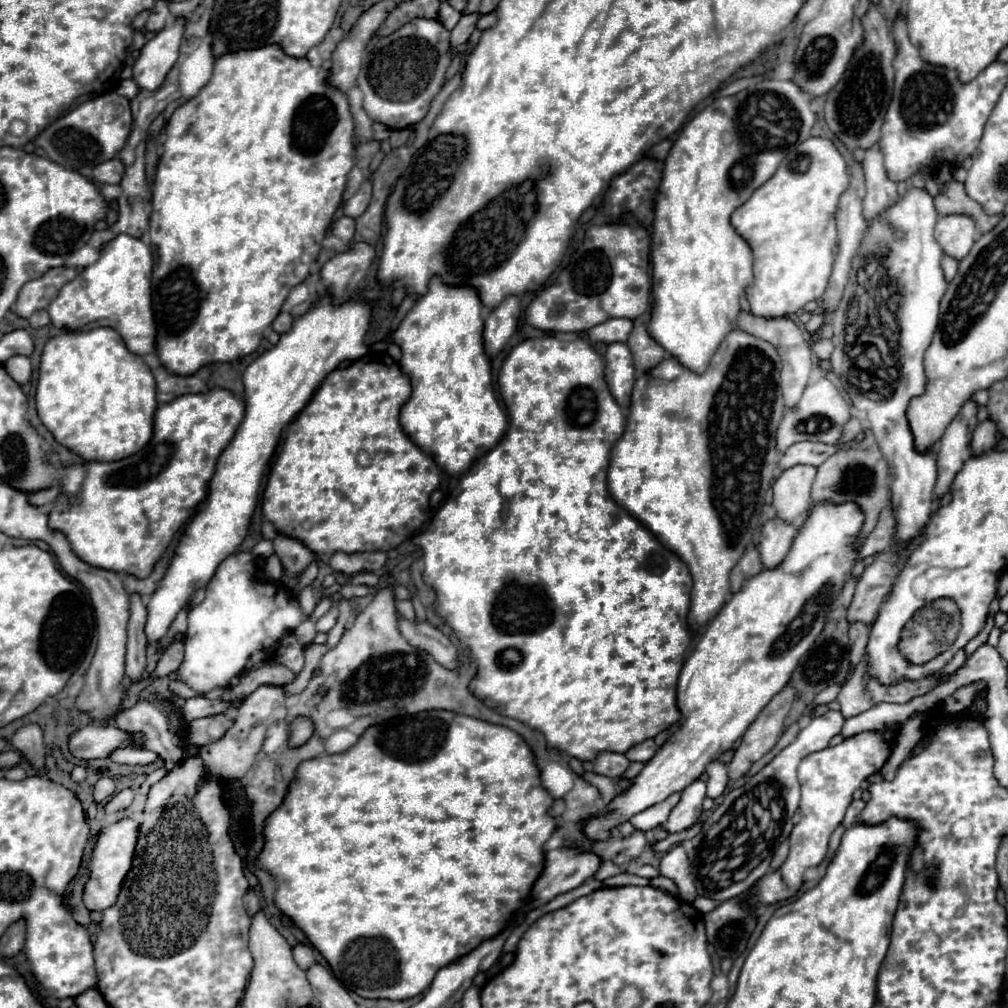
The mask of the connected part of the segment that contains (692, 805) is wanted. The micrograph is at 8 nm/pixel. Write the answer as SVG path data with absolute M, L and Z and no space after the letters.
M701 779L693 781L683 793L681 793L681 801L679 805L671 811L665 827L669 833L677 833L683 829L689 829L691 825L697 823L697 819L701 817L703 809L703 799L705 799L705 783Z

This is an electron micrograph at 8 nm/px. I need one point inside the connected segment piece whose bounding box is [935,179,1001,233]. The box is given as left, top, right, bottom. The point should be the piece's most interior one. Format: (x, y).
(951, 199)

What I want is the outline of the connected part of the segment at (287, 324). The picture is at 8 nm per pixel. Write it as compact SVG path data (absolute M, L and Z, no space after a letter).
M281 311L281 313L277 315L277 319L273 321L273 329L275 329L277 333L287 333L287 331L291 329L291 321L293 321L293 315L287 313L287 311Z

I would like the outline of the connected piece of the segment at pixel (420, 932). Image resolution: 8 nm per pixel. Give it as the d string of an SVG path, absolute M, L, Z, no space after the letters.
M425 711L411 717L399 717L399 721L395 717L371 725L349 751L319 755L299 765L285 803L273 811L265 823L265 847L257 859L257 865L269 871L277 881L275 905L303 929L307 939L327 959L343 987L365 999L403 1001L427 991L429 983L433 983L433 975L437 975L445 963L461 959L461 955L465 955L465 951L473 951L477 943L493 939L497 931L503 931L509 923L519 921L517 911L525 907L525 899L529 899L529 891L533 891L533 879L537 879L537 875L541 875L541 867L545 867L543 847L557 829L557 819L549 813L553 803L555 799L541 785L541 775L533 761L533 753L519 733L503 725L493 725L451 711Z

